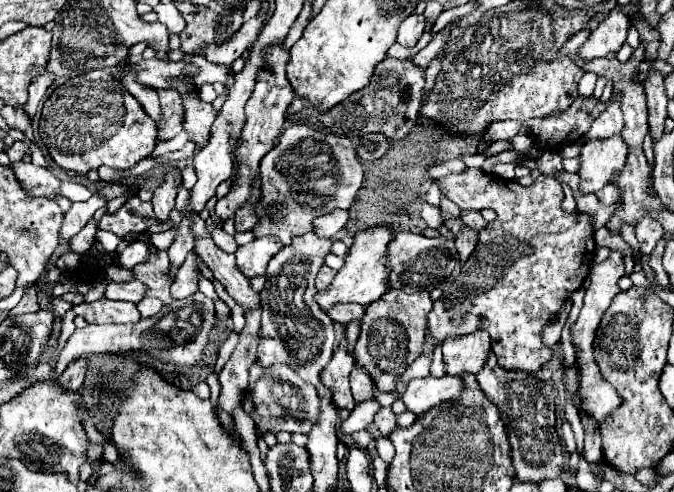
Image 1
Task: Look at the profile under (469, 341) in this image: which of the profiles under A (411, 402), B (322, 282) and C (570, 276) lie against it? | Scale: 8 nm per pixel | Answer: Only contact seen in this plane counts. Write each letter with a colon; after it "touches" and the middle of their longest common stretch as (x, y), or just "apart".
A: touches (453, 374)
B: apart
C: touches (470, 333)

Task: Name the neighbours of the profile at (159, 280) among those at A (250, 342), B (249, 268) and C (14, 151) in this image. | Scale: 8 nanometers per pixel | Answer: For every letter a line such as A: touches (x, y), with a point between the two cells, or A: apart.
A: apart
B: apart
C: apart

